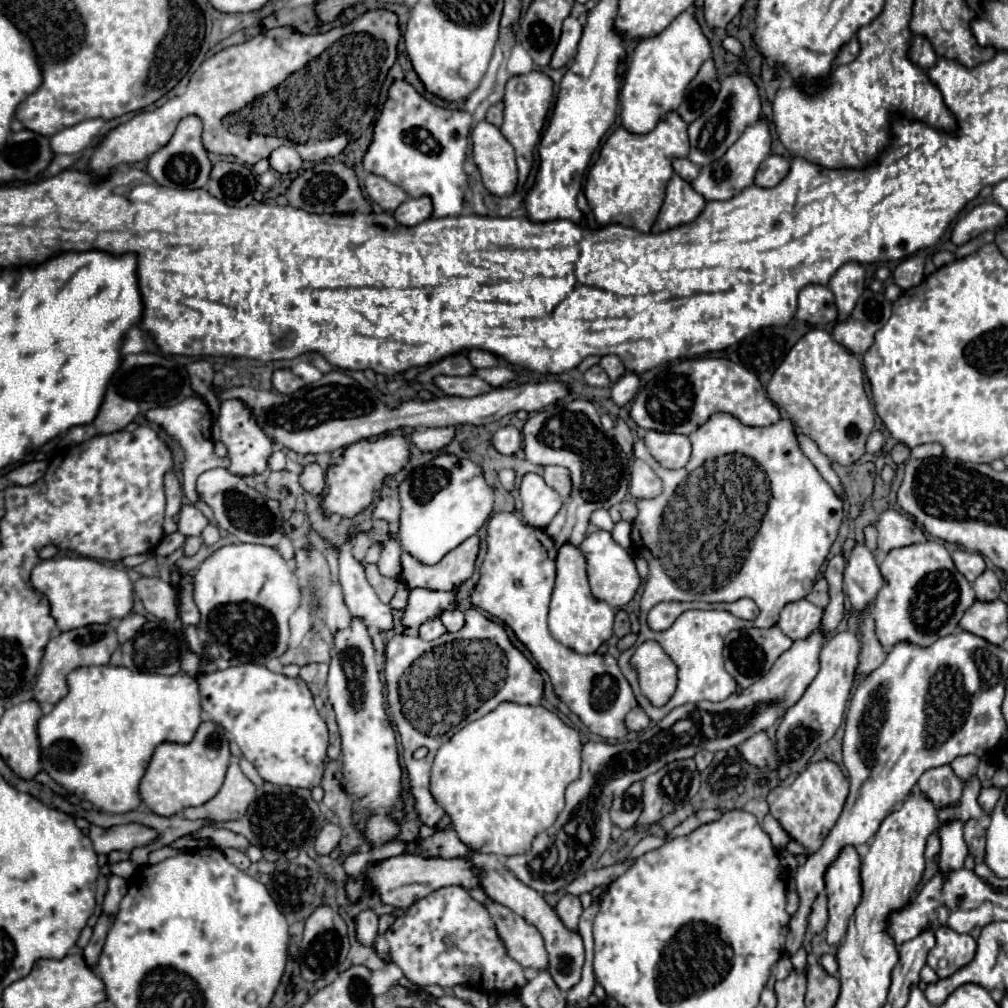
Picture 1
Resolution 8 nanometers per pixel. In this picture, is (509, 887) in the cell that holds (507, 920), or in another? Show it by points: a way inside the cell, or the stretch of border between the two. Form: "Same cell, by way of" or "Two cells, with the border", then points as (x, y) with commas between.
Two cells, with the border (493, 901), (506, 906), (506, 908), (510, 908), (512, 912), (524, 918), (528, 924), (535, 926), (544, 939), (549, 956)

